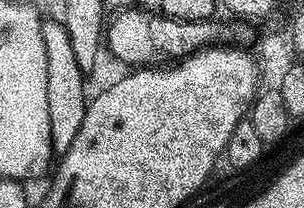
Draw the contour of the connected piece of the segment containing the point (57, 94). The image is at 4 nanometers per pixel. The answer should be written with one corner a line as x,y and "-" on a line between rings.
46,19
41,24
43,44
47,50
47,112
51,118
51,146
54,153
63,154
75,142
75,134
79,134
79,126
83,126
87,95
85,96
86,73
81,71
75,58
75,50
71,46
71,38
67,34
64,23

